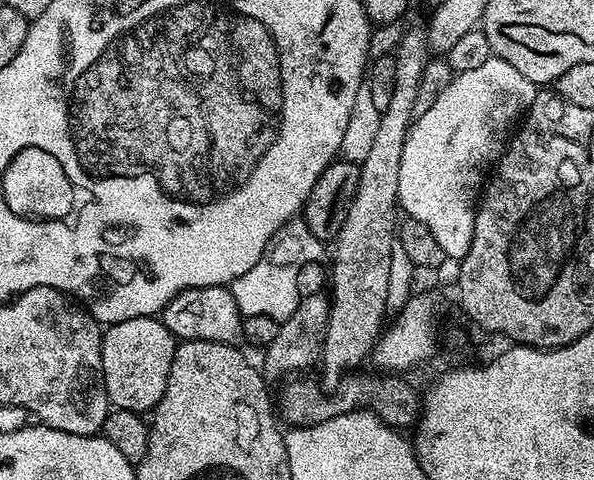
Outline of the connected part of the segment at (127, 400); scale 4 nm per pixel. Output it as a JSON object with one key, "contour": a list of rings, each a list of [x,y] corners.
{"contour":[[[155,316],[110,325],[103,333],[103,381],[108,401],[115,408],[140,414],[154,410],[165,394],[176,347],[176,336]]]}

